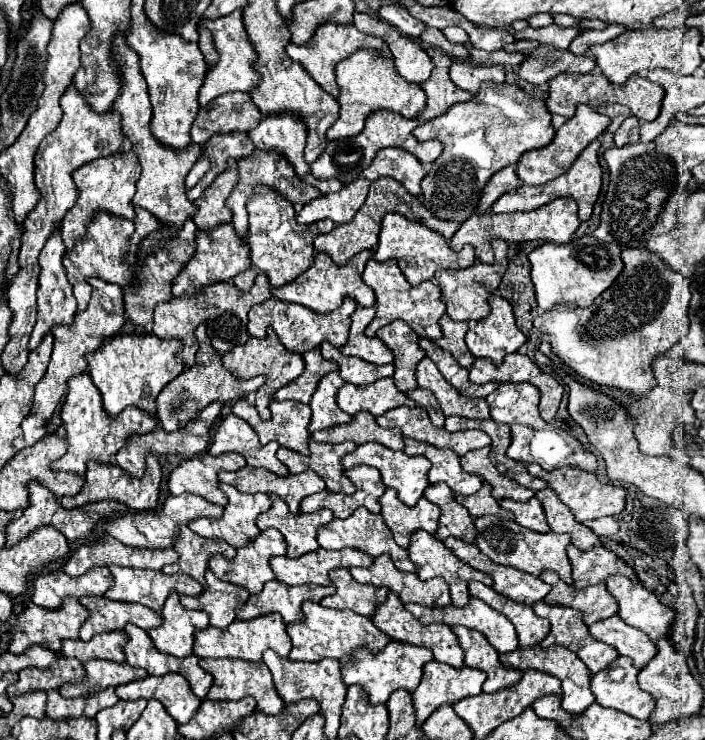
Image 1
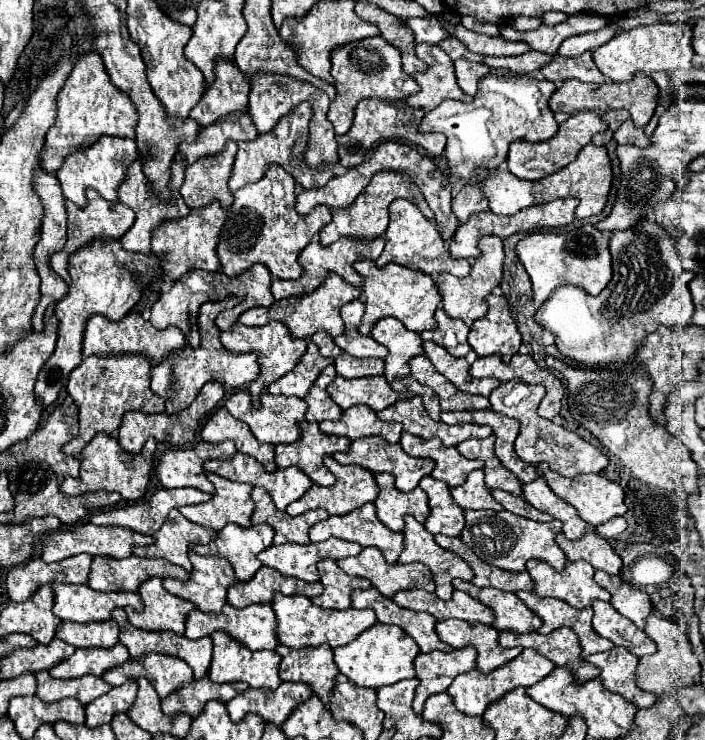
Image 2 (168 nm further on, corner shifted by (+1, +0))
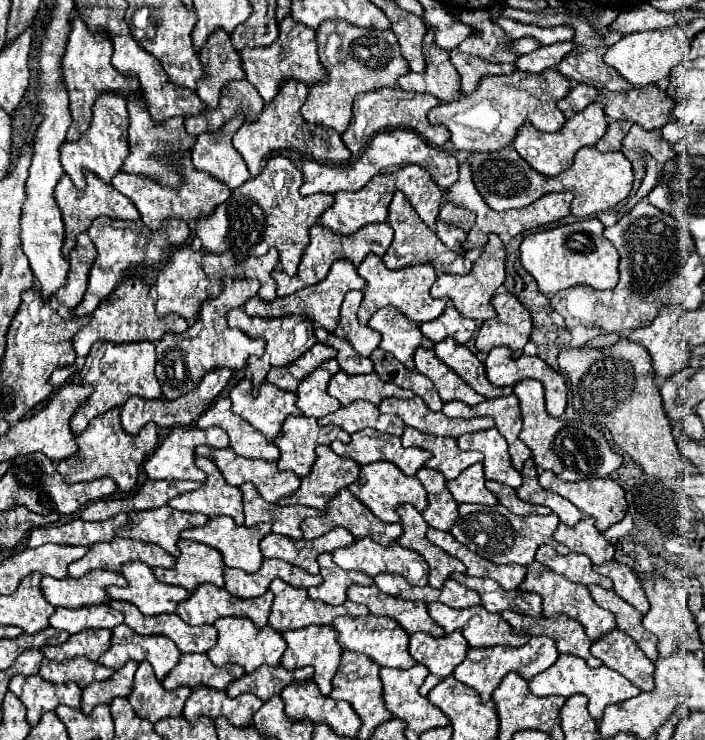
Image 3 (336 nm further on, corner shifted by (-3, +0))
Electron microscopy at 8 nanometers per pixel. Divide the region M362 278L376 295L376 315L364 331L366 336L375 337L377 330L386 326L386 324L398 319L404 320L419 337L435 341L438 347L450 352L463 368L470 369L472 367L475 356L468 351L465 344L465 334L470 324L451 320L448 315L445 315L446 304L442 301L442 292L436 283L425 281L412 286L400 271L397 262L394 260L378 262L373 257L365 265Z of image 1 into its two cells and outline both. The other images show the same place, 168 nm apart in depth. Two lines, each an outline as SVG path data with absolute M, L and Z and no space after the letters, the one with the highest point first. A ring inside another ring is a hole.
M373 257L365 265L362 278L376 295L376 315L364 331L366 336L375 337L377 330L399 319L410 325L421 338L427 338L430 341L442 338L439 321L442 316L445 316L446 304L442 301L442 292L436 283L425 281L412 286L400 271L397 262L394 260L378 262Z
M448 315L442 316L439 326L443 336L435 341L438 347L450 352L455 360L466 369L470 369L475 360L475 356L468 351L465 344L465 334L469 325L463 321L451 320Z

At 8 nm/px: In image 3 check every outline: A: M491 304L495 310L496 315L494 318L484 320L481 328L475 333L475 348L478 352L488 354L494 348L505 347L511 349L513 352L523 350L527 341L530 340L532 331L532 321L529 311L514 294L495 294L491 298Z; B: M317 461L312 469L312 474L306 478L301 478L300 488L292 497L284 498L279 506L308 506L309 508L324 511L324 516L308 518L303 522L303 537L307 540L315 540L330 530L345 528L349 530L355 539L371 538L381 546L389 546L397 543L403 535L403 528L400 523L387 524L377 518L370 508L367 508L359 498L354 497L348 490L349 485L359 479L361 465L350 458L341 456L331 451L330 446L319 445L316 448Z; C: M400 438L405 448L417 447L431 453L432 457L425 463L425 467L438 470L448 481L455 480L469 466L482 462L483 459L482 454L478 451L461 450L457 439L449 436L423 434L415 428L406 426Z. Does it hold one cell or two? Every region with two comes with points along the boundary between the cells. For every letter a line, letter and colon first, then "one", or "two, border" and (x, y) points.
A: one
B: two, border (347, 488), (342, 488), (332, 498), (325, 511)
C: one

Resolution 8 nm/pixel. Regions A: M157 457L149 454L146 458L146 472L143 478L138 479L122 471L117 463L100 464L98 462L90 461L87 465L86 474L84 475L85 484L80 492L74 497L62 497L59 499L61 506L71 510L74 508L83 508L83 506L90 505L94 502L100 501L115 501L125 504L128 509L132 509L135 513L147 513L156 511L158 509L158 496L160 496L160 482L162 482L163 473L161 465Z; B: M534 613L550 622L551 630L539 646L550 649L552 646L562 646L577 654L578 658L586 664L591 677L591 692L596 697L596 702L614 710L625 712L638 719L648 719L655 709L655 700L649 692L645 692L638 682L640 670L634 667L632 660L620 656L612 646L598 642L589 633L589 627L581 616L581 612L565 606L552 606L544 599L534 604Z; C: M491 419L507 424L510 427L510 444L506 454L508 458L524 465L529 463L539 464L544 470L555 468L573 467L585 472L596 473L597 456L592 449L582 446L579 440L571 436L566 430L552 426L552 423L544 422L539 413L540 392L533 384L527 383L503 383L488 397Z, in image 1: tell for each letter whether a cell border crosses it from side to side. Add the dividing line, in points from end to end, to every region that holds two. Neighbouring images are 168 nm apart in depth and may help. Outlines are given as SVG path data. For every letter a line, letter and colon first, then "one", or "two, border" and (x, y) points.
A: one
B: two, border (619, 655), (605, 667), (591, 677)
C: one

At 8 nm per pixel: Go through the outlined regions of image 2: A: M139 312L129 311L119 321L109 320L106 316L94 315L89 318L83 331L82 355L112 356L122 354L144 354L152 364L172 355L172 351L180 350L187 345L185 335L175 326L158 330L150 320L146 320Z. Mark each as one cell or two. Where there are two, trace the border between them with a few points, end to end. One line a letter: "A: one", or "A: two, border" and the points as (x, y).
A: one

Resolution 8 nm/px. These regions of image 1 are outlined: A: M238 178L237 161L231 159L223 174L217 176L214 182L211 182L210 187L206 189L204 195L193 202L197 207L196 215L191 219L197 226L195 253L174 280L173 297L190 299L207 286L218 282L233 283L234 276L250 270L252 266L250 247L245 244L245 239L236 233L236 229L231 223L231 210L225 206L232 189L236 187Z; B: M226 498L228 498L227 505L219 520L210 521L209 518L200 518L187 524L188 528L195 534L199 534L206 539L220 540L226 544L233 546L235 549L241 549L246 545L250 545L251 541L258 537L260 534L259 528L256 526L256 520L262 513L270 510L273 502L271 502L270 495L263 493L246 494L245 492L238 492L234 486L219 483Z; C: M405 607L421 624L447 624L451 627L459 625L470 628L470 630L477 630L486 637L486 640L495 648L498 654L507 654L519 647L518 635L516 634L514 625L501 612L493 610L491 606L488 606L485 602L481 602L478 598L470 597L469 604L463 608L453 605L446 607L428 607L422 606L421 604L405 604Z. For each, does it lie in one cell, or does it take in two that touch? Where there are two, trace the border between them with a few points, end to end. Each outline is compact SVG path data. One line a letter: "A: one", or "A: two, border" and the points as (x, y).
A: two, border (230, 223), (221, 222), (208, 230), (197, 229)
B: one
C: one

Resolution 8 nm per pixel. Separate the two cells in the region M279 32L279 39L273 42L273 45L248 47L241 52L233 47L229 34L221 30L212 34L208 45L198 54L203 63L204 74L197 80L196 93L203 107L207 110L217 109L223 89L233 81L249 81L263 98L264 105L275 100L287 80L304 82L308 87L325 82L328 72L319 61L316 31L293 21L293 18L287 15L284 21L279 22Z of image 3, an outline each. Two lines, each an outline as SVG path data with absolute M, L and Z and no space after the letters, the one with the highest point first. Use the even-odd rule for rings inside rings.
M287 15L284 21L279 22L279 32L279 39L273 42L273 45L248 47L239 52L241 62L244 64L246 81L257 89L264 105L271 104L275 100L287 80L304 82L306 86L311 87L328 79L327 69L319 61L316 31L293 21L293 18Z
M217 30L198 54L204 74L197 80L197 97L207 110L217 109L221 93L230 82L246 81L244 64L229 34Z

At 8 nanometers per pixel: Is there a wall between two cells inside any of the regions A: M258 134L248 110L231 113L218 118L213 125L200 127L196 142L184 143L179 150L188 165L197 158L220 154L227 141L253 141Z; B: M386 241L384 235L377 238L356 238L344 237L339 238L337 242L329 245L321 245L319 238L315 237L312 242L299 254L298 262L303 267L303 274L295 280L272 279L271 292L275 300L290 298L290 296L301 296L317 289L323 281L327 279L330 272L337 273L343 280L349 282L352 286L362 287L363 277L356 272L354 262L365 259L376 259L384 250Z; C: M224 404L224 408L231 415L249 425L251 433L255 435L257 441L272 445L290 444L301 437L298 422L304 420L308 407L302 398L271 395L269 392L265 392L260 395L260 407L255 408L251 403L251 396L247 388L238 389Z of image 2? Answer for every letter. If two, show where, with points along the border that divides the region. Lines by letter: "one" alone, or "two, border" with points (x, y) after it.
A: one
B: one
C: one

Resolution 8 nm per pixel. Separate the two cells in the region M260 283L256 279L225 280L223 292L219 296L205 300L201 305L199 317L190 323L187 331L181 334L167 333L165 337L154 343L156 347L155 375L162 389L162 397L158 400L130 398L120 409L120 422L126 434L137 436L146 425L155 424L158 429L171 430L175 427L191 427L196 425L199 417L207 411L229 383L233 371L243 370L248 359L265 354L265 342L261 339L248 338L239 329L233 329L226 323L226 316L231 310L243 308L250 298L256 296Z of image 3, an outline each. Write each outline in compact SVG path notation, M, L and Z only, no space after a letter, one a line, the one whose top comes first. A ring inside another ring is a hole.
M256 279L225 280L223 292L219 296L205 300L201 305L199 317L190 323L187 331L181 334L167 333L154 343L156 347L155 375L162 389L162 397L172 401L185 394L192 393L201 383L205 374L218 370L243 370L248 359L265 354L265 342L248 338L239 329L233 329L226 323L231 310L243 308L250 298L256 296L260 283Z
M229 369L211 371L205 374L196 390L192 390L192 393L185 394L185 396L172 401L165 399L165 397L161 397L158 400L143 400L139 397L130 398L130 401L125 402L120 409L120 422L123 430L125 430L126 434L137 436L150 423L155 424L159 430L171 430L175 427L186 428L196 425L199 417L214 404L214 401L218 398L217 396L227 386L232 372Z

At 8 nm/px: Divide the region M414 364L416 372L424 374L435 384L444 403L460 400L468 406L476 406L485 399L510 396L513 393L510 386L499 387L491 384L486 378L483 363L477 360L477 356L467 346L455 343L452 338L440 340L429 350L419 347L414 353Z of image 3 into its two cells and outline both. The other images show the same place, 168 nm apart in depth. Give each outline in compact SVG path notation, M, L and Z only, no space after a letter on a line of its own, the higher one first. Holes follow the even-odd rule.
M445 338L433 345L432 349L442 363L486 399L510 396L513 393L512 387L494 386L487 380L483 363L477 360L477 356L467 346L455 343L452 338Z
M419 347L414 353L414 364L416 372L424 374L435 384L435 389L444 403L460 400L468 406L476 406L486 399L470 388L449 366L442 363L433 349Z

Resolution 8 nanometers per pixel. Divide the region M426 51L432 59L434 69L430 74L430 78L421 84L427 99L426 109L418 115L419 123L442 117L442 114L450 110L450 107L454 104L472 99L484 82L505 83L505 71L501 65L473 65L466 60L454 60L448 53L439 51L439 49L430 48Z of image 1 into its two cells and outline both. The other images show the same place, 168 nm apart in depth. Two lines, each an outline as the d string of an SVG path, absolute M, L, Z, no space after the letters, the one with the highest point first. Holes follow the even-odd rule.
M427 49L428 56L432 59L434 69L430 78L421 84L426 93L426 109L418 115L419 123L429 122L433 118L442 117L445 111L460 102L473 98L472 92L464 91L450 79L449 68L453 64L453 57L439 49Z
M454 60L449 76L454 85L474 95L484 82L505 83L505 71L501 65L473 65L466 60Z

